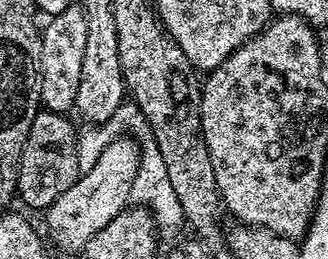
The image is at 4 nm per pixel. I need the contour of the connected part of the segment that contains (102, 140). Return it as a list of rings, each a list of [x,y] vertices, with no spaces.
[[[121,105],[109,122],[89,125],[88,131],[85,134],[83,131],[79,135],[81,171],[90,169],[114,139],[127,134],[134,136],[140,147],[140,163],[132,184],[131,201],[150,211],[161,239],[176,238],[180,234],[180,229],[185,229],[186,226],[182,204],[178,204],[178,195],[174,193],[174,188],[170,188],[170,175],[166,172],[166,164],[162,164],[162,152],[158,152],[158,144],[146,125],[142,112],[135,108],[129,108],[129,110],[127,108],[127,105]]]

